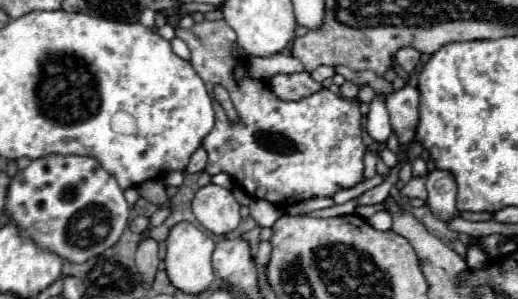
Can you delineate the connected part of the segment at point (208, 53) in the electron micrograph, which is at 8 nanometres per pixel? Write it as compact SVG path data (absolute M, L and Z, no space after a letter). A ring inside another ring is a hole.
M203 21L193 27L193 31L177 29L179 39L187 43L191 49L191 65L197 75L209 87L209 95L213 99L215 109L215 127L209 131L207 139L203 139L203 147L207 143L207 173L217 175L221 171L229 173L251 197L265 199L273 205L291 205L311 197L333 197L341 189L349 189L365 181L363 177L363 155L365 145L361 139L361 113L359 103L343 99L329 89L321 89L301 101L281 101L273 97L273 91L265 81L255 81L247 75L243 61L233 57L235 31L225 21ZM213 85L221 85L227 89L235 111L239 113L239 123L231 125L221 103L213 97Z

